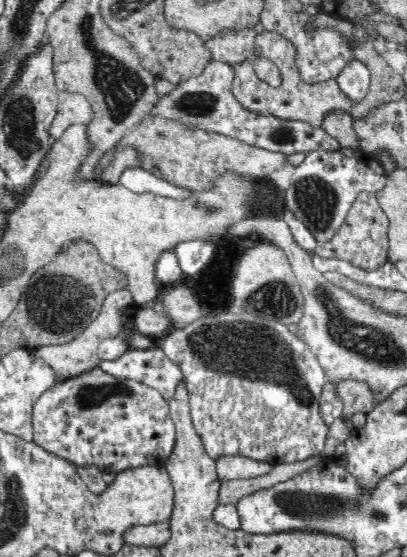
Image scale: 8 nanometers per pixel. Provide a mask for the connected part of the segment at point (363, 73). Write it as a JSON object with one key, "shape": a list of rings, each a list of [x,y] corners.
{"shape":[[[353,60],[345,67],[336,78],[338,87],[347,98],[359,103],[367,97],[370,82],[369,71],[361,61]]]}

